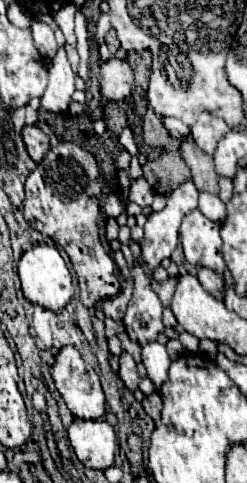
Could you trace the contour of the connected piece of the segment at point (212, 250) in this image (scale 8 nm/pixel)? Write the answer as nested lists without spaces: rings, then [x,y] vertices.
[[[193,210],[189,216],[185,216],[181,224],[181,244],[187,262],[211,268],[215,272],[225,270],[219,226],[205,218],[199,210]]]

